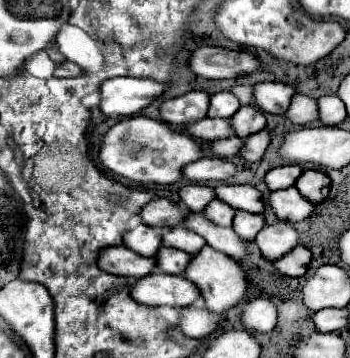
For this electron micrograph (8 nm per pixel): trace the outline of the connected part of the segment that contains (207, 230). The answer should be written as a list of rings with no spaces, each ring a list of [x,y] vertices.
[[[190,213],[184,219],[184,227],[188,227],[190,231],[196,231],[200,237],[204,237],[204,241],[210,247],[230,255],[236,261],[242,261],[248,255],[246,241],[238,237],[232,227],[218,227],[210,219],[206,219],[202,213]]]

